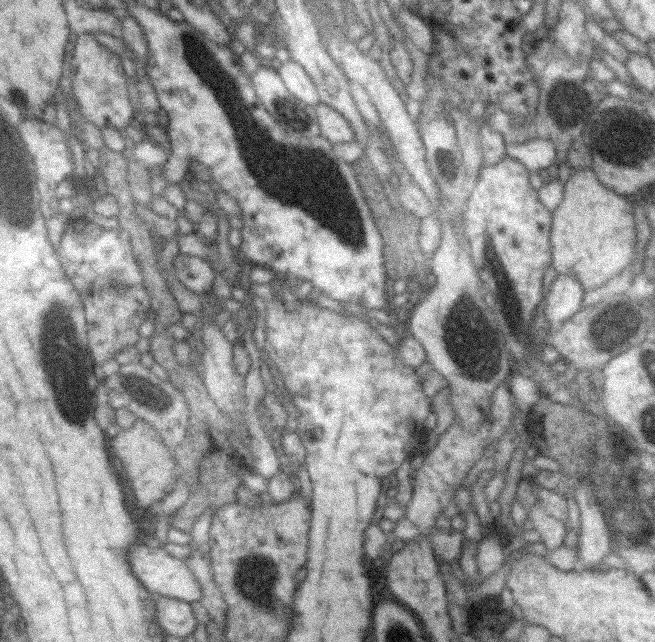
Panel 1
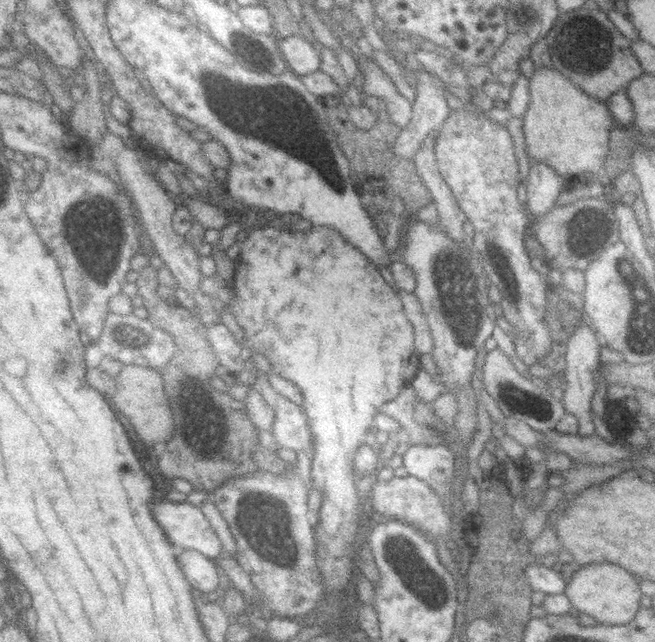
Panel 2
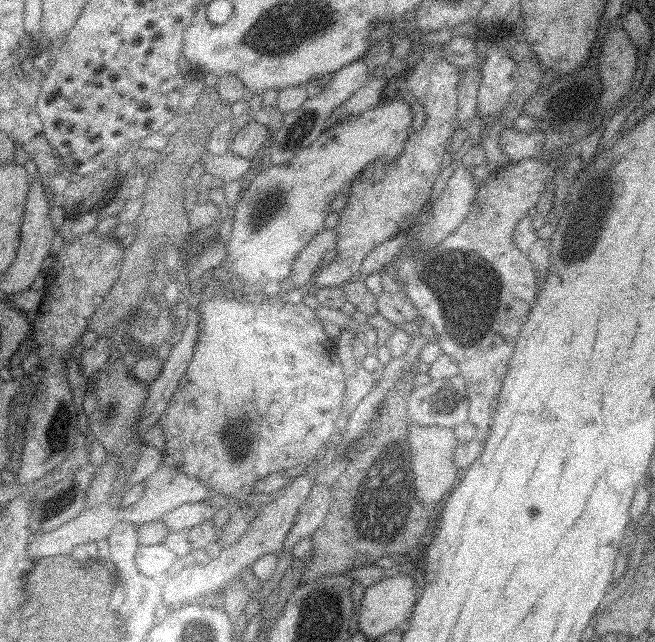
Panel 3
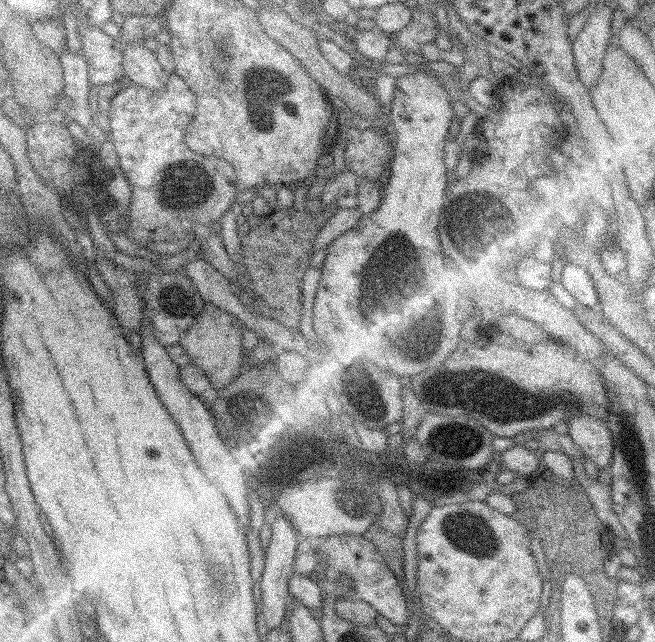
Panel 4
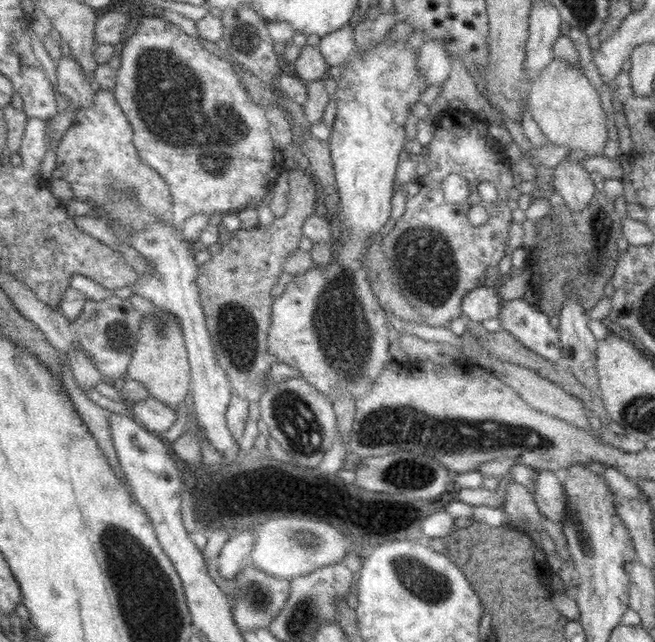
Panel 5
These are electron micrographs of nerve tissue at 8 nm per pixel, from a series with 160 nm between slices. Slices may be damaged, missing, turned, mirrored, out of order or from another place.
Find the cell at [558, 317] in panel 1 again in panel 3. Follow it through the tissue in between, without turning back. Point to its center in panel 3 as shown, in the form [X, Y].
[38, 230]

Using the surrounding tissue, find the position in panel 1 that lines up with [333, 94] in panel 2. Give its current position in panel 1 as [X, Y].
[370, 163]

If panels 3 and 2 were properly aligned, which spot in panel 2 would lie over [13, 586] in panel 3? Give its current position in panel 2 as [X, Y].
[575, 480]

